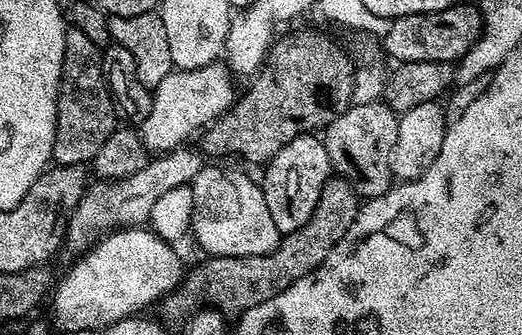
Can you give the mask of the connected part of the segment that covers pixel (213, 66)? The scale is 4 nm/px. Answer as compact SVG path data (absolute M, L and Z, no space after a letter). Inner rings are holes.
M215 61L194 70L173 70L158 87L153 88L152 109L140 123L141 141L150 153L175 151L183 146L190 134L201 132L218 116L230 110L236 99L236 90L230 84L231 76L225 62Z

